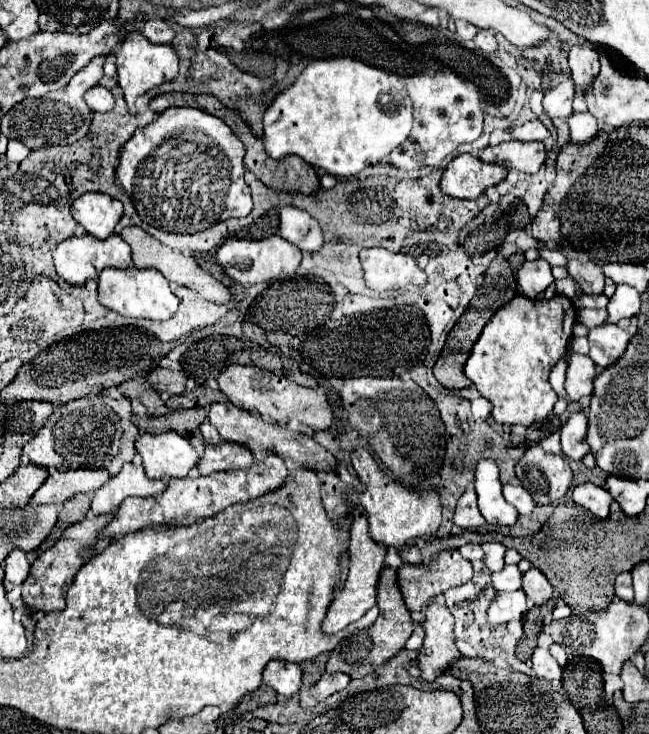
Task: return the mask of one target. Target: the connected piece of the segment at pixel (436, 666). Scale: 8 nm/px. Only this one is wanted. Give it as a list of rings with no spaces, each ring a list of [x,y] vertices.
[[[430,603],[424,609],[424,643],[418,653],[418,667],[420,677],[424,681],[434,681],[442,675],[454,661],[462,655],[454,645],[454,617],[442,605]]]

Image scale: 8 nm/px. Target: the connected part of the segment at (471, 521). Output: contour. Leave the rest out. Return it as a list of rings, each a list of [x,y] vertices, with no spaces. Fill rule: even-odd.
[[[470,485],[464,491],[464,495],[458,499],[458,505],[456,505],[456,511],[454,511],[454,525],[474,531],[474,529],[482,527],[484,523],[486,521],[484,521],[484,517],[480,517],[480,511],[478,511],[478,505],[476,505],[476,491]]]

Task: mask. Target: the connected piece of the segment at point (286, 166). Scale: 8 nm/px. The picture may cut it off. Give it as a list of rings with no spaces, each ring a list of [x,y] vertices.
[[[162,93],[162,95],[152,97],[152,101],[150,101],[150,109],[152,109],[154,113],[160,113],[160,111],[172,107],[172,105],[178,105],[178,107],[196,107],[196,109],[202,109],[202,111],[206,111],[206,113],[210,113],[210,115],[216,115],[216,117],[224,119],[224,123],[238,135],[238,139],[240,139],[240,141],[244,143],[244,147],[246,147],[246,155],[244,155],[244,165],[246,165],[246,169],[252,171],[252,173],[254,173],[262,183],[266,183],[268,187],[276,187],[276,189],[282,189],[282,191],[300,191],[300,193],[306,193],[306,195],[312,193],[312,191],[316,191],[316,189],[320,187],[316,169],[314,169],[312,165],[308,165],[306,161],[302,161],[302,159],[296,157],[296,155],[286,155],[286,157],[282,157],[282,159],[272,159],[272,157],[268,157],[268,153],[264,151],[262,139],[258,139],[258,137],[250,131],[250,127],[242,121],[242,117],[240,117],[234,109],[228,109],[228,107],[222,105],[216,97],[212,97],[212,95],[192,95],[192,93]]]

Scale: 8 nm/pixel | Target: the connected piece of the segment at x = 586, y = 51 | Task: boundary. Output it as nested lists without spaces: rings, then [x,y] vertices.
[[[592,43],[574,45],[570,49],[568,59],[570,59],[570,71],[572,71],[572,79],[574,79],[576,87],[588,89],[588,85],[592,83],[592,77],[600,69],[596,47]]]

